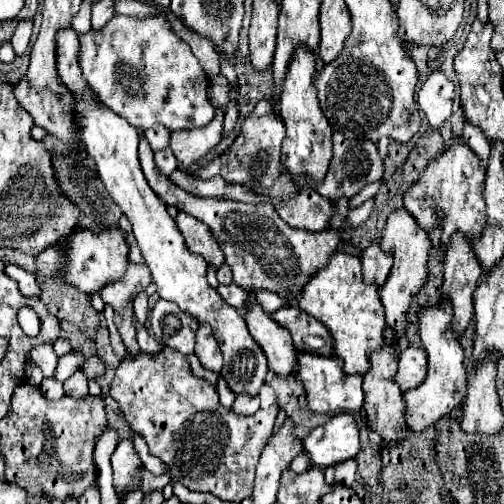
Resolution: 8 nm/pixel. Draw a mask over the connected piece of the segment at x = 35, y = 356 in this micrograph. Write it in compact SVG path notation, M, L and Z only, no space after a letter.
M40 345L40 347L34 347L30 359L32 359L40 369L42 369L44 377L54 377L58 357L56 357L52 345Z

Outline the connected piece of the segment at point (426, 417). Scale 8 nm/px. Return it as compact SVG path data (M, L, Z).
M440 299L436 305L420 309L418 323L420 323L420 339L428 353L428 375L420 387L404 391L402 397L406 403L408 427L422 431L462 405L466 395L466 375L464 375L464 351L460 347L458 337L452 331L452 303Z

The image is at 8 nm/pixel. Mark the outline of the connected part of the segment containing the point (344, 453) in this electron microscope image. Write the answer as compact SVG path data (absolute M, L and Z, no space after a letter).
M338 413L304 437L304 451L318 467L354 459L360 451L360 427L350 413Z

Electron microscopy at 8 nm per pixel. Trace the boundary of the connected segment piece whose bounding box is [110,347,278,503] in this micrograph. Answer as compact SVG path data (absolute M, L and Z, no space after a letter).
M164 347L158 355L140 353L138 357L124 359L110 383L110 397L120 405L128 425L146 437L150 453L172 467L170 477L180 479L190 491L208 491L222 501L240 503L242 499L252 497L256 463L272 437L274 419L278 413L276 405L260 409L254 415L238 415L232 409L226 409L220 403L216 389L192 373L186 355L168 347Z

